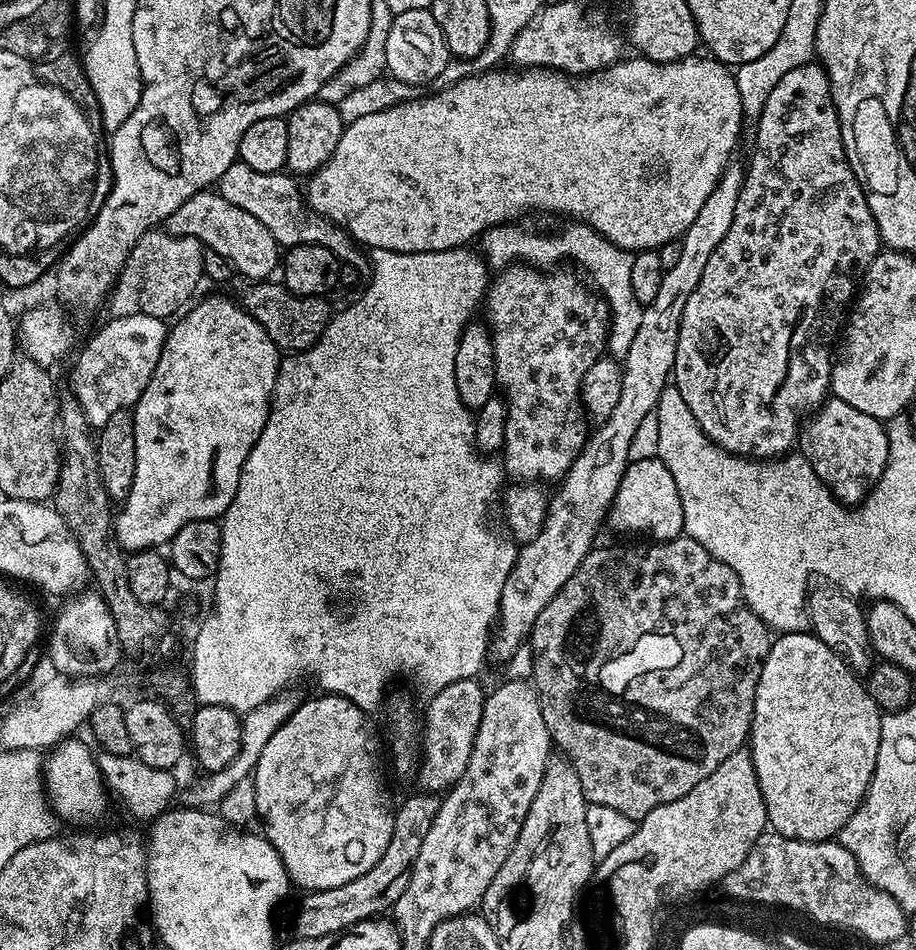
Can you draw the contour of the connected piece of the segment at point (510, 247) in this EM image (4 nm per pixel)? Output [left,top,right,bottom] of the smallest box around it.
[478,222,644,358]

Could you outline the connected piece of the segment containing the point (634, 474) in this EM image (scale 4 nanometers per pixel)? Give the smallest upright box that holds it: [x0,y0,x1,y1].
[606,459,684,541]

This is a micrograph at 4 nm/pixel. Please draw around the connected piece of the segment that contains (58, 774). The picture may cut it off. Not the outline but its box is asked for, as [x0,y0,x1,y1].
[44,738,109,824]

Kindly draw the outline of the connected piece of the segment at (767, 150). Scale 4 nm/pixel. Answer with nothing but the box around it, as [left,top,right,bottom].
[672,63,882,462]

